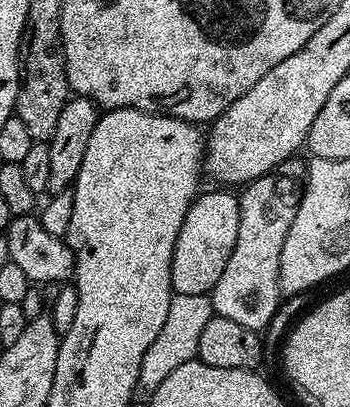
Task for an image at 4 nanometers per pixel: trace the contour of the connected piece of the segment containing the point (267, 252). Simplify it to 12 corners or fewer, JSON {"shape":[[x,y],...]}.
{"shape":[[286,159],[238,195],[240,233],[214,314],[261,332],[306,185]]}

